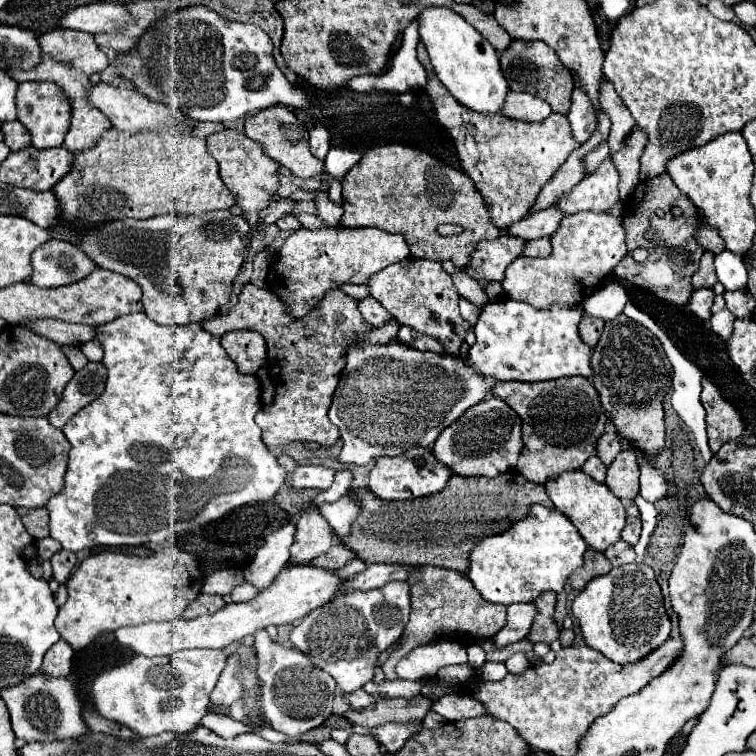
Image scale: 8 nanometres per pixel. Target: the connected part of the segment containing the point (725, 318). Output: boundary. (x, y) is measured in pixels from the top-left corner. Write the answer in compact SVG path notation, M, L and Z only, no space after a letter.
M716 295L714 297L714 305L712 305L712 317L708 319L708 325L710 329L720 335L722 339L728 339L732 335L732 323L734 323L734 315L726 309L726 303L724 303L724 297L722 295Z

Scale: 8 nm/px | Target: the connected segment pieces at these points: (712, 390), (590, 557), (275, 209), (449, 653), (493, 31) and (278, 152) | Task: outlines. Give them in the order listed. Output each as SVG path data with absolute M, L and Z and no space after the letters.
M706 377L702 381L702 405L706 409L708 445L712 453L716 453L726 441L742 437L744 423L738 411L718 393L716 385L712 385Z
M588 549L584 553L584 565L580 569L576 569L576 573L572 573L570 577L570 585L576 589L576 591L582 591L584 585L596 577L596 575L604 575L612 569L610 561L604 557L604 553L596 551L596 549Z
M278 199L278 201L270 203L270 207L260 213L260 221L262 223L274 223L274 221L278 221L284 215L294 213L294 207L296 207L294 199Z
M432 641L412 649L398 661L400 679L434 679L438 669L452 663L466 663L466 647L460 641Z
M462 5L462 7L466 7L466 15L462 15L462 17L466 17L466 21L476 29L476 31L480 31L480 35L498 51L498 53L502 53L508 45L510 45L510 37L508 37L508 33L498 25L498 21L492 17L492 15L484 15L482 11L478 11L476 7L472 7L472 5Z
M272 105L272 107L256 113L254 117L248 117L244 127L246 127L246 135L250 139L260 141L264 145L264 151L266 151L268 157L278 161L282 167L290 169L294 175L298 175L302 179L308 179L308 177L314 177L314 175L324 171L324 161L316 159L308 149L308 131L306 131L306 127L296 119L296 115L290 111L290 107Z

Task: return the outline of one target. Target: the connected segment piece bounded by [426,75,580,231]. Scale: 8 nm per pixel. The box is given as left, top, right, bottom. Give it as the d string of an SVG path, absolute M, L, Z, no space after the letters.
M428 75L426 91L432 97L440 125L444 125L454 139L462 169L482 193L490 219L500 231L506 231L510 225L528 215L528 209L536 201L540 189L580 145L572 137L572 127L568 125L566 115L552 113L542 123L524 123L506 115L482 115L460 105L432 75Z

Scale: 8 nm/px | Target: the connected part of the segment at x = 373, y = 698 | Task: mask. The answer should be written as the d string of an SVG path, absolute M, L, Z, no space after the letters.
M364 689L352 691L352 693L348 693L346 697L348 697L352 709L368 709L368 707L374 705L374 703L378 703L378 701L382 701L382 699L388 699L388 697L384 697L384 695L370 695L370 693L366 693Z

